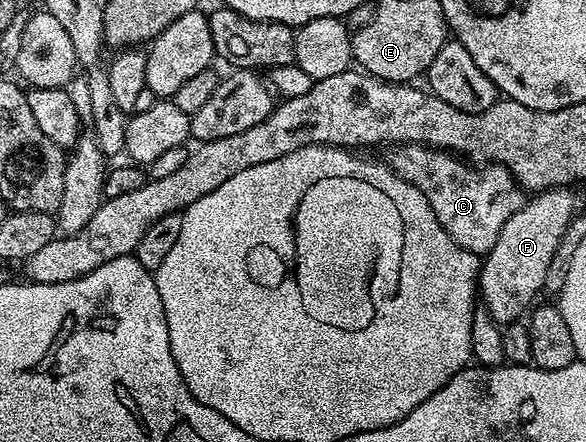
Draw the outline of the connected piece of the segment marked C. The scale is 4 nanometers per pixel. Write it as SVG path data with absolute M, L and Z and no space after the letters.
M418 142L393 144L388 147L387 165L407 184L419 188L427 196L427 204L435 212L439 224L467 252L478 256L489 253L489 249L499 240L499 231L519 208L527 201L526 191L520 189L512 174L503 166L489 164L484 167L485 178L478 167L466 164L458 155L437 150L434 146L424 146Z

